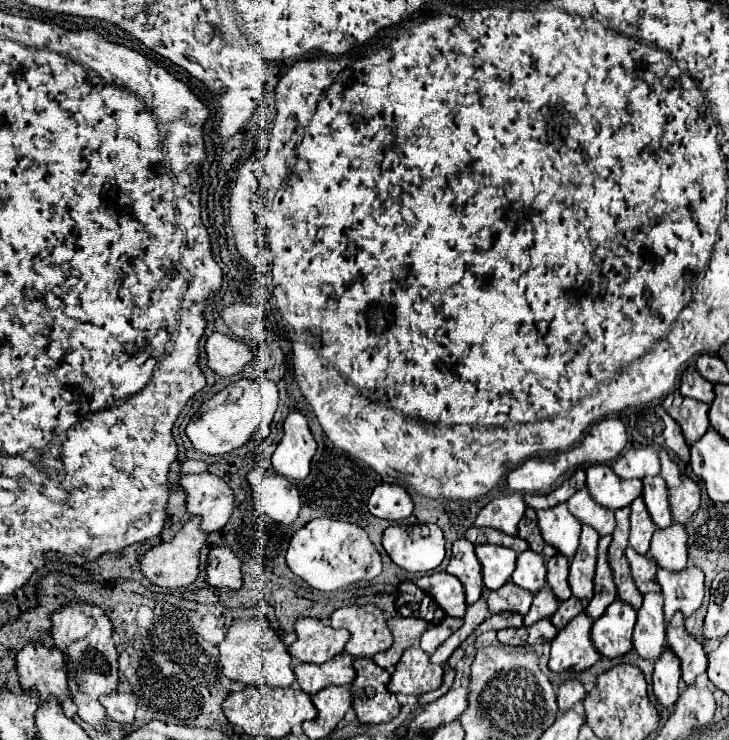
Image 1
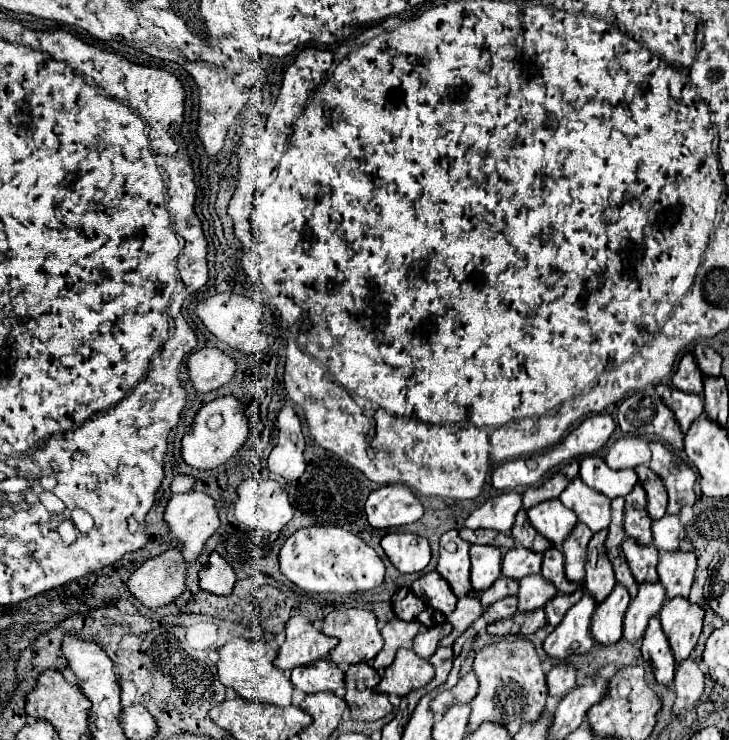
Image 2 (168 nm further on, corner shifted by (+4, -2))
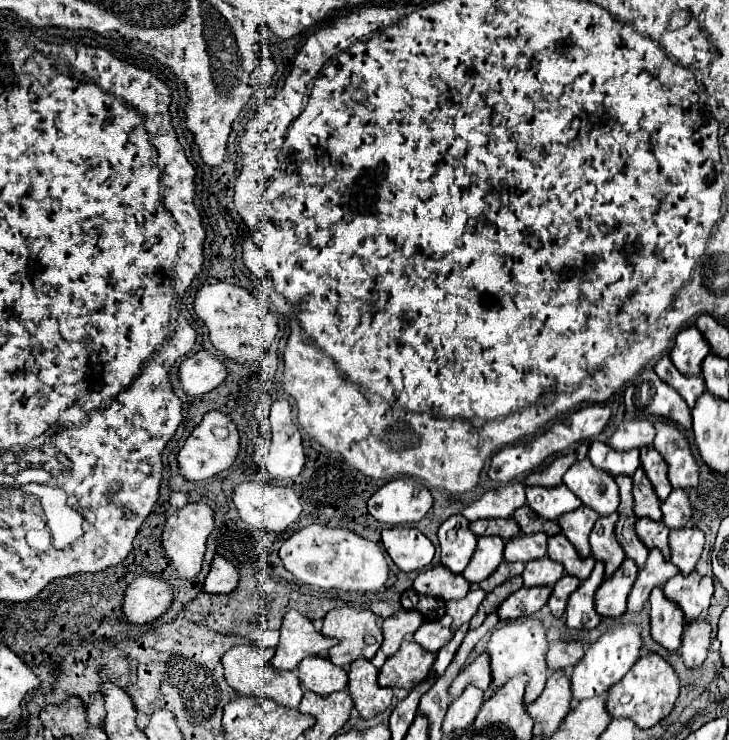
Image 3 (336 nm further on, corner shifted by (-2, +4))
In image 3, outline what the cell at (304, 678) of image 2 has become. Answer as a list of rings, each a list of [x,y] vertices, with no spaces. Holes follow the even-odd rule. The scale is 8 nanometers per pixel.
[[[306,656],[298,664],[298,678],[306,690],[312,690],[320,696],[328,696],[348,686],[346,670],[332,664],[324,656]]]

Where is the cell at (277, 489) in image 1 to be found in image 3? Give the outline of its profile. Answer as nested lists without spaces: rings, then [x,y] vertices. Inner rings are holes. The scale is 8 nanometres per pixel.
[[[242,482],[234,488],[234,504],[238,508],[240,518],[258,530],[272,530],[282,532],[286,530],[302,512],[300,498],[288,486],[280,486],[274,482]]]

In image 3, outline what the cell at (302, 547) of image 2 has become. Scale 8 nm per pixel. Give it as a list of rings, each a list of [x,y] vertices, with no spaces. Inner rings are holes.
[[[306,526],[294,532],[280,548],[280,558],[300,582],[318,586],[322,590],[354,590],[368,592],[380,590],[388,580],[388,562],[378,544],[358,536],[352,530],[328,528],[328,526]]]

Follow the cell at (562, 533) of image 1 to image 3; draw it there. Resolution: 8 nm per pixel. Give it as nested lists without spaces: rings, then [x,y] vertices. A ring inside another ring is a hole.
[[[564,484],[556,488],[526,488],[526,498],[528,506],[546,520],[558,520],[560,516],[582,506],[582,502],[578,502],[578,498],[566,490]]]

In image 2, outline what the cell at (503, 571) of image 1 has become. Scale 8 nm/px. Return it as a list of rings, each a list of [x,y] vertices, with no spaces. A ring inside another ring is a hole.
[[[472,546],[470,548],[470,584],[472,590],[486,590],[500,578],[502,552],[494,546]]]

